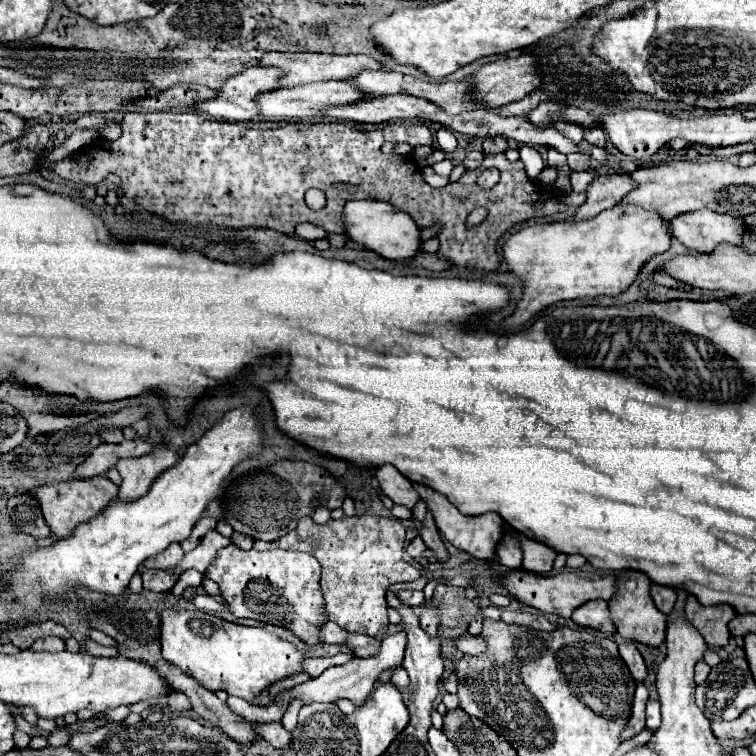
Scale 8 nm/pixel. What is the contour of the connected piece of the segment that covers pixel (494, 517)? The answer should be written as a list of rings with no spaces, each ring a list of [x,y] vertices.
[[[414,483],[414,489],[426,501],[426,505],[432,511],[434,521],[436,521],[436,525],[438,525],[438,529],[440,529],[440,533],[442,533],[442,537],[446,541],[450,541],[456,549],[466,551],[466,553],[470,553],[470,555],[474,555],[478,559],[488,559],[494,553],[494,549],[496,549],[496,545],[498,545],[500,537],[502,537],[502,525],[504,525],[504,521],[502,521],[502,517],[498,513],[490,511],[490,513],[482,513],[482,515],[474,515],[474,517],[462,515],[456,509],[456,505],[452,505],[448,501],[446,495],[436,493],[434,489],[430,489],[426,485],[420,485],[420,483]]]

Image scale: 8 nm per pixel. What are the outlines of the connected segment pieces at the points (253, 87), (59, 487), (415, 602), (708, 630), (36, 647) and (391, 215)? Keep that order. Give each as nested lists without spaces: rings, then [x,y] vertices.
[[[250,67],[234,77],[228,77],[224,81],[224,85],[218,89],[216,97],[206,99],[206,101],[196,101],[194,109],[198,113],[204,113],[212,119],[228,119],[228,121],[250,121],[256,119],[256,105],[252,105],[252,101],[256,99],[256,93],[262,91],[272,91],[278,89],[280,85],[276,85],[280,73],[278,69],[258,69],[258,67]]]
[[[96,475],[90,479],[72,479],[72,481],[38,485],[38,487],[32,487],[28,493],[40,503],[40,509],[42,509],[42,515],[44,515],[48,527],[60,539],[60,537],[66,537],[68,533],[72,533],[74,525],[78,525],[80,521],[92,519],[96,515],[96,511],[100,511],[104,507],[104,503],[108,503],[112,497],[118,495],[118,487],[104,475]]]
[[[398,591],[396,593],[396,597],[404,603],[404,605],[408,605],[408,607],[420,607],[422,603],[424,603],[424,595],[422,595],[422,591]]]
[[[690,595],[686,601],[686,617],[692,625],[696,625],[696,629],[702,633],[708,645],[724,647],[730,639],[728,623],[732,617],[736,617],[736,609],[732,609],[732,605],[726,603],[706,607],[698,603],[694,595]]]
[[[44,637],[38,639],[36,643],[32,643],[30,651],[50,651],[50,653],[60,653],[64,651],[64,641],[58,637]]]
[[[346,201],[342,211],[342,221],[348,239],[378,253],[384,259],[406,261],[418,253],[420,247],[418,225],[412,221],[412,217],[408,217],[408,213],[392,209],[392,205],[384,201]]]

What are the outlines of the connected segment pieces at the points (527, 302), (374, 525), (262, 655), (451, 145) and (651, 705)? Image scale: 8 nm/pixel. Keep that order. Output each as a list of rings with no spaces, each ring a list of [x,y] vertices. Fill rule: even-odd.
[[[614,207],[576,225],[540,223],[522,227],[504,241],[502,257],[506,269],[522,281],[524,293],[518,309],[506,317],[500,327],[520,327],[558,301],[618,295],[636,279],[640,267],[652,255],[668,247],[670,231],[658,213],[636,207],[628,207],[626,211]]]
[[[354,515],[316,525],[312,517],[302,517],[294,531],[276,541],[255,540],[260,552],[280,548],[312,553],[322,565],[320,589],[324,595],[324,615],[352,633],[382,637],[388,631],[388,612],[385,593],[393,583],[418,579],[421,570],[404,561],[404,535],[406,529],[398,519],[376,515]]]
[[[182,609],[162,611],[160,621],[162,657],[210,691],[222,689],[228,695],[254,703],[270,683],[304,671],[302,663],[306,653],[296,649],[290,641],[266,631],[264,627],[246,627],[204,611]]]
[[[440,127],[440,129],[438,129],[436,141],[438,141],[438,147],[440,147],[442,151],[446,151],[446,153],[450,153],[450,151],[454,151],[454,149],[458,147],[458,141],[456,141],[454,133],[448,131],[446,127]]]
[[[648,701],[646,727],[652,729],[652,731],[656,731],[660,727],[660,703],[658,701]]]

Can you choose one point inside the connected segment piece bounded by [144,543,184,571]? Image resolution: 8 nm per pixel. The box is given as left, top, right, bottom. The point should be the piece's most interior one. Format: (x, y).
(173, 555)

